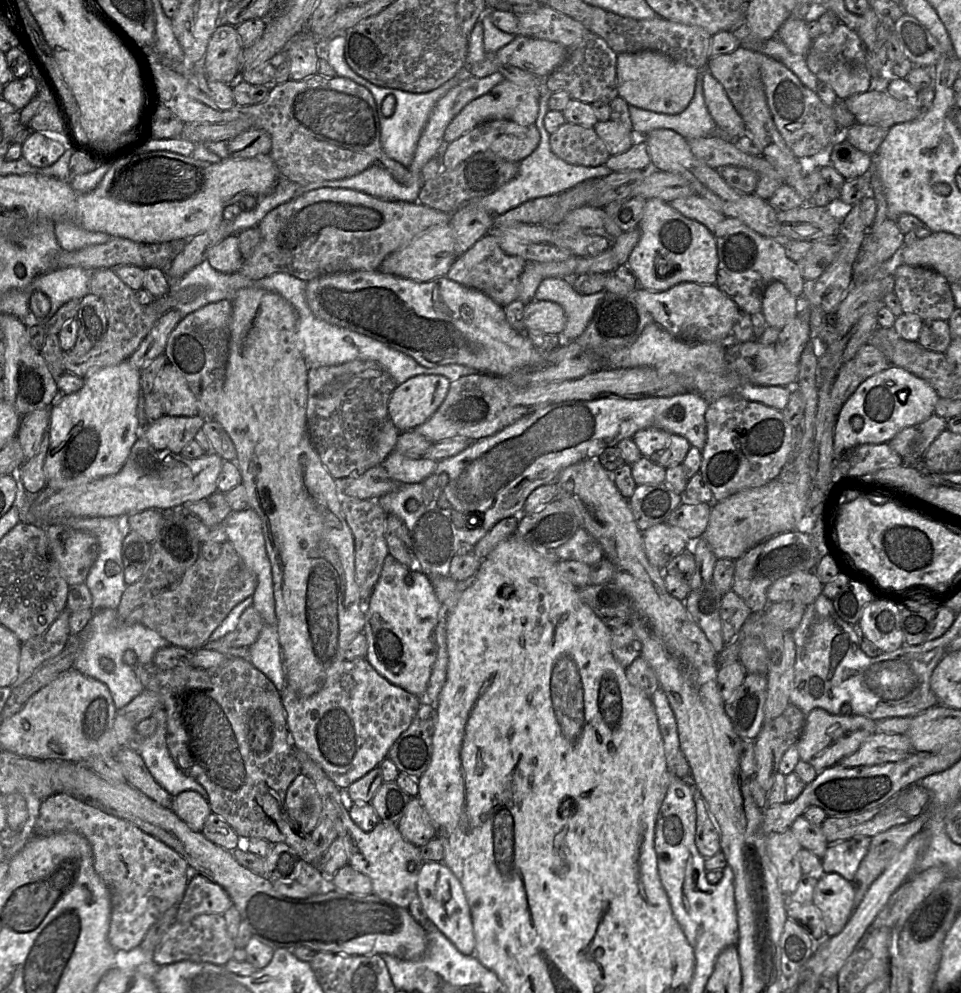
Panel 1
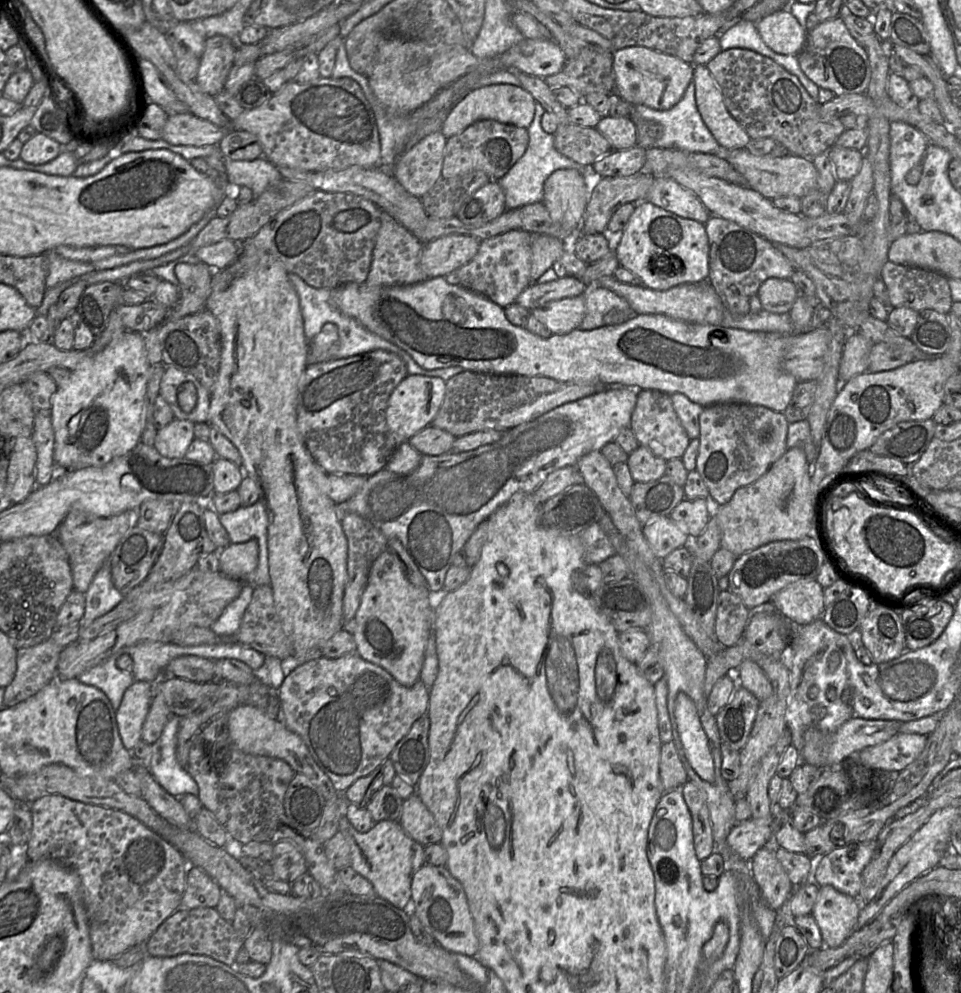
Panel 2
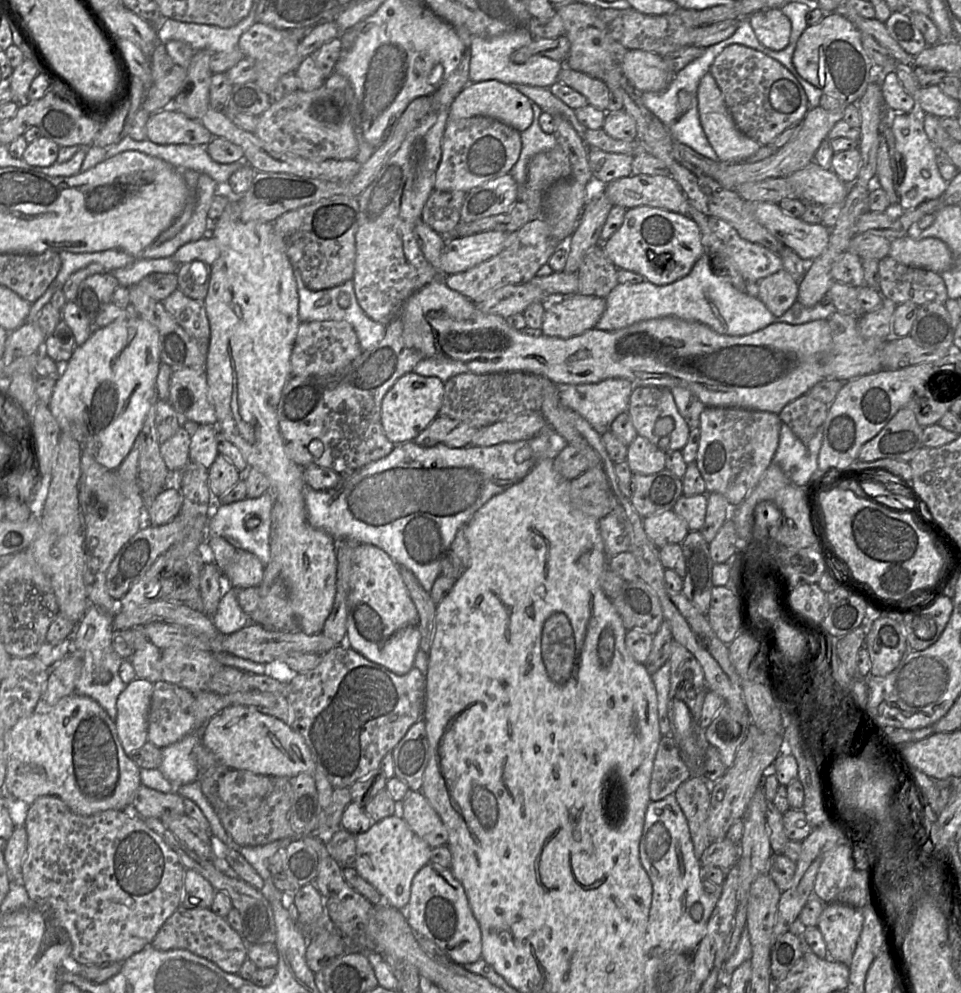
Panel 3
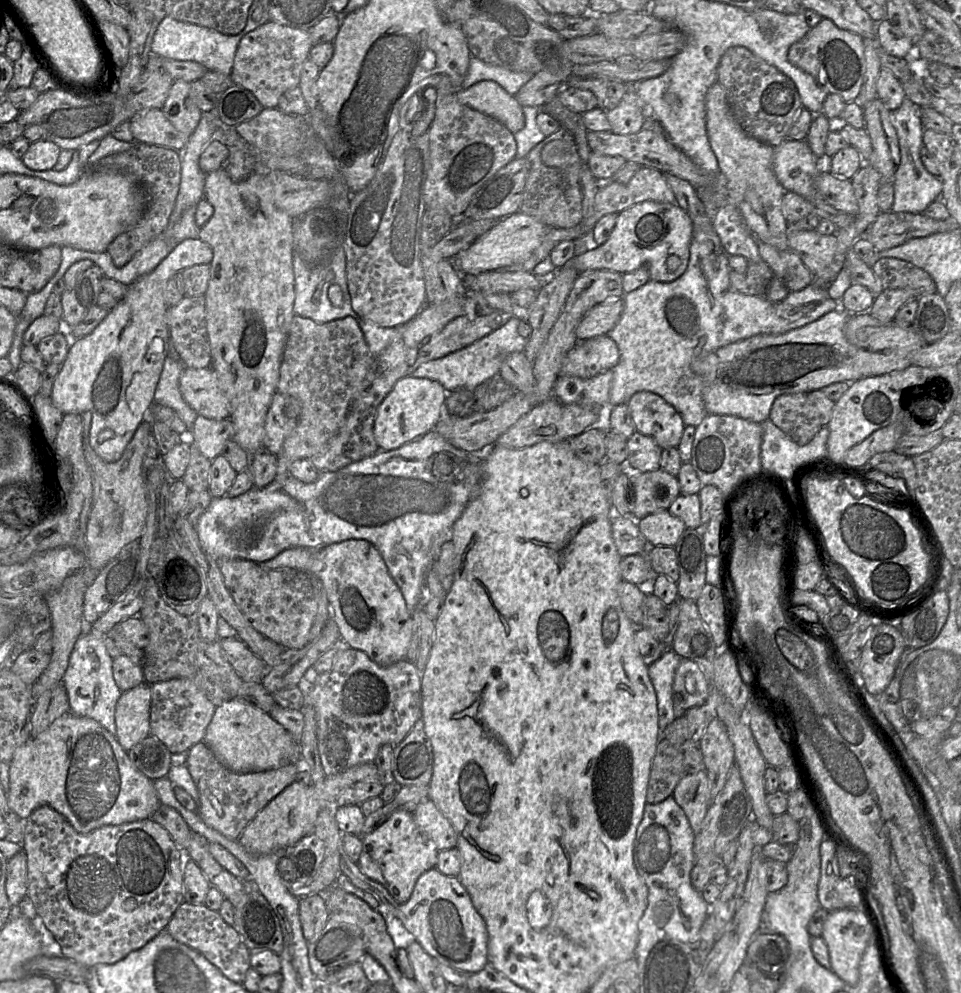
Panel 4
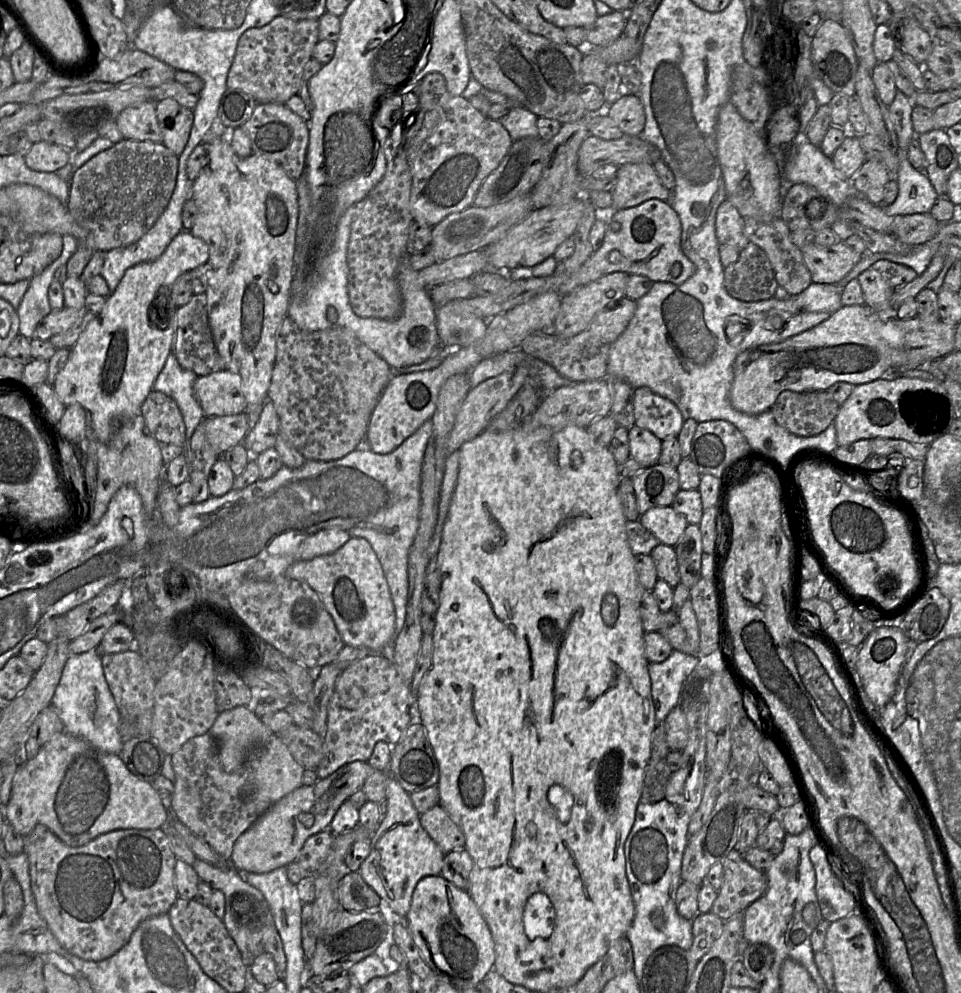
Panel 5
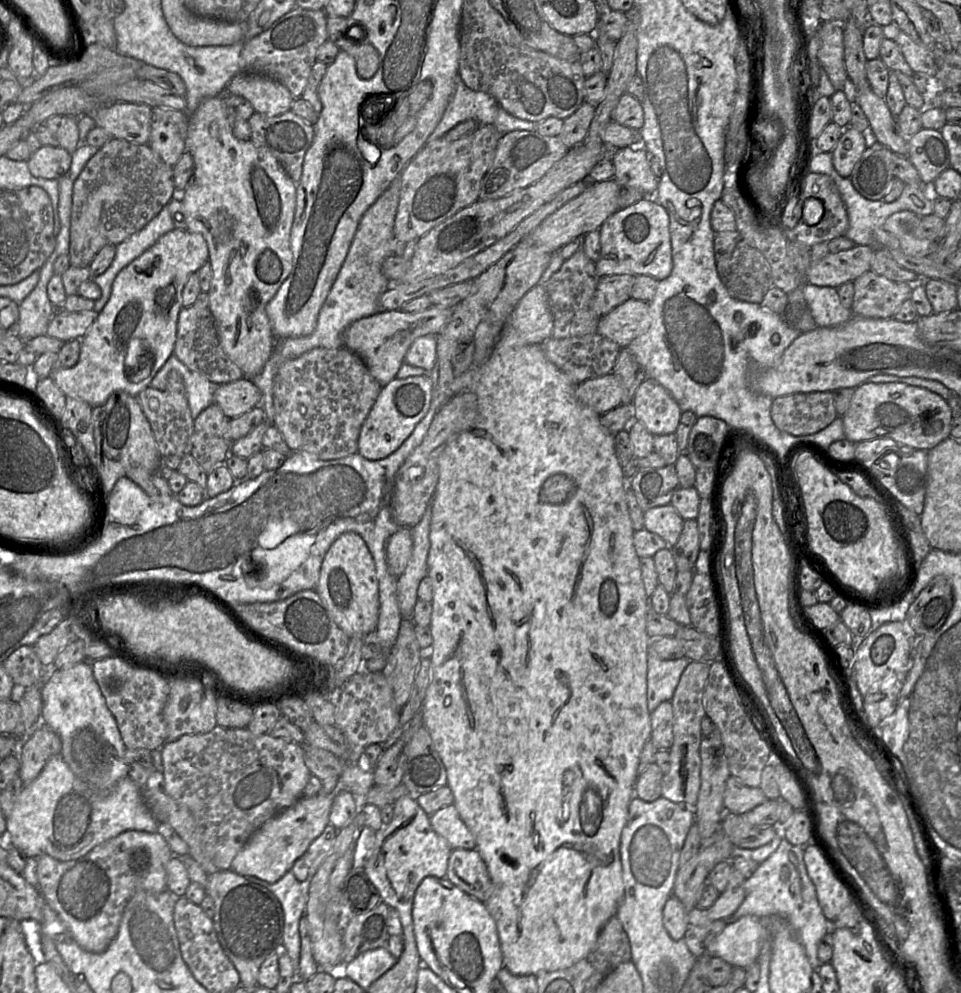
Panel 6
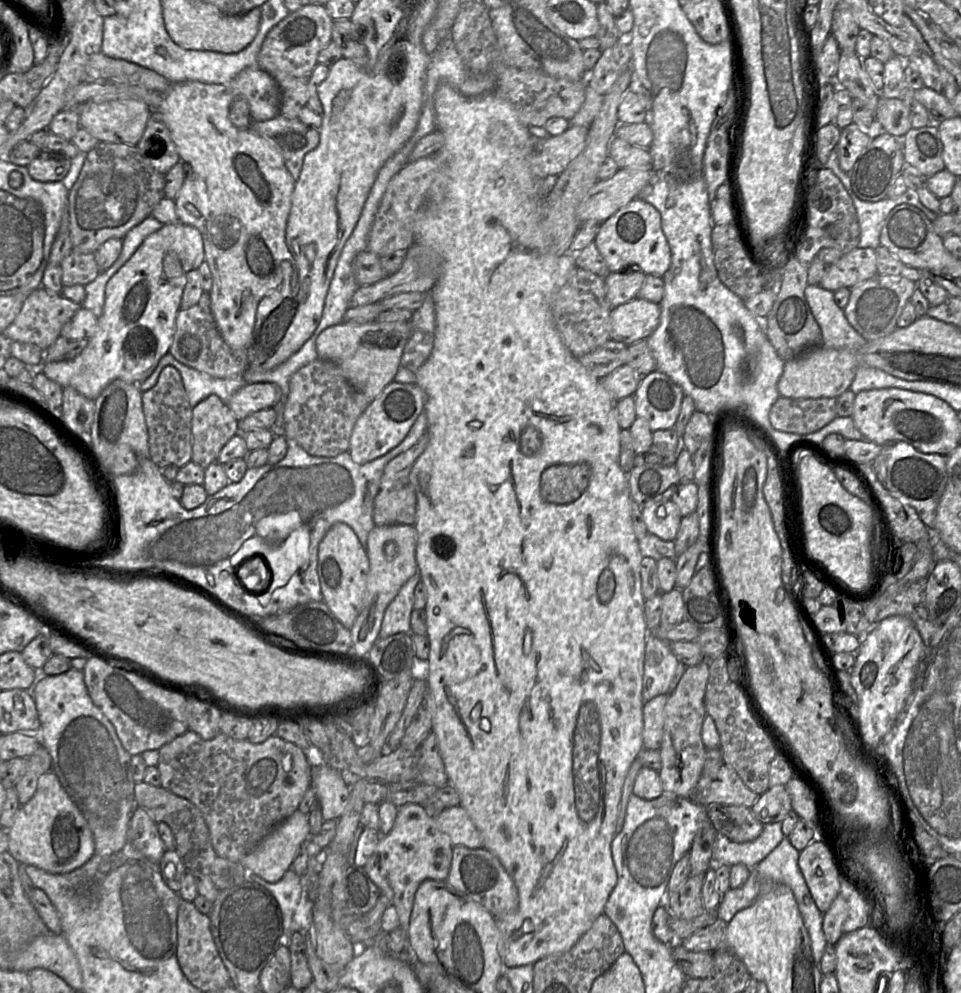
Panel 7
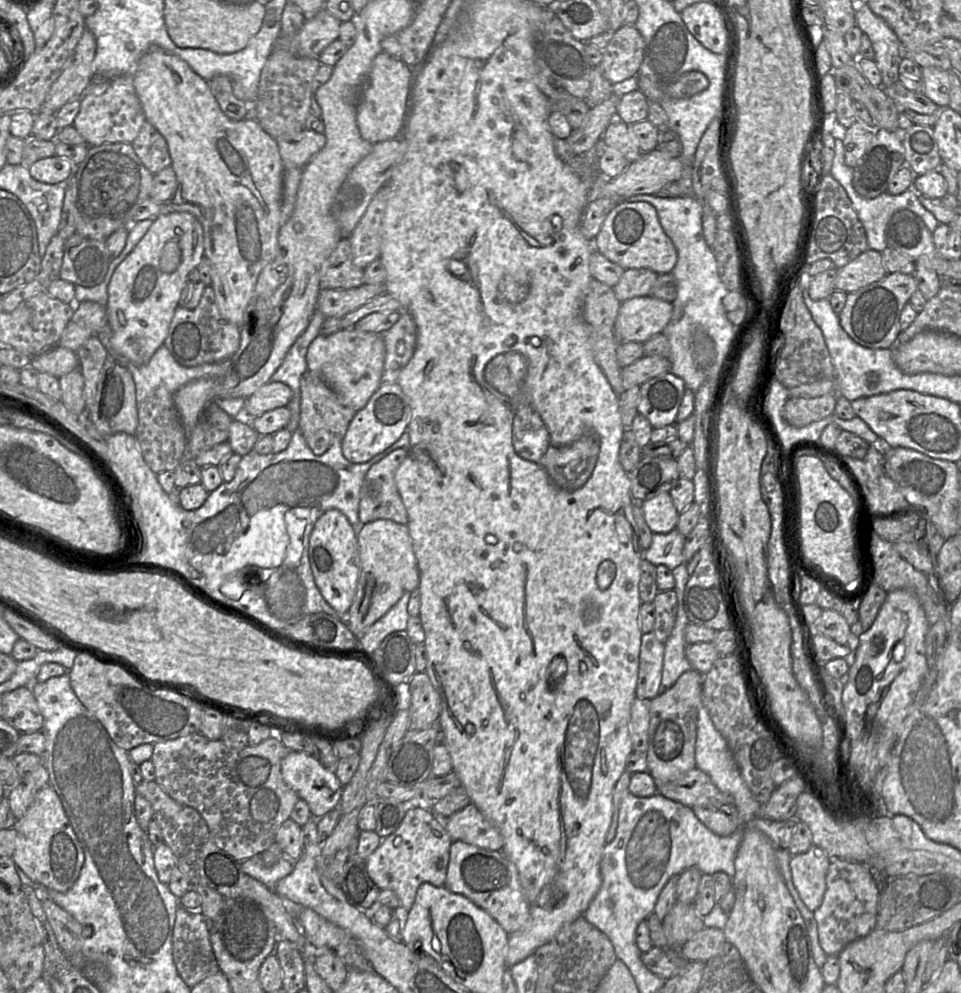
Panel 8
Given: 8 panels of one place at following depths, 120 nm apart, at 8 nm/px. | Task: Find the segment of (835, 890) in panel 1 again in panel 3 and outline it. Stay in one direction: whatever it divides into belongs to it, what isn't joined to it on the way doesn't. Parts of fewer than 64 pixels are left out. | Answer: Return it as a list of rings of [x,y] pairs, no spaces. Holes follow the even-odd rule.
[[[841,903],[825,904],[817,927],[824,939],[828,958],[850,965],[862,932],[862,909]]]

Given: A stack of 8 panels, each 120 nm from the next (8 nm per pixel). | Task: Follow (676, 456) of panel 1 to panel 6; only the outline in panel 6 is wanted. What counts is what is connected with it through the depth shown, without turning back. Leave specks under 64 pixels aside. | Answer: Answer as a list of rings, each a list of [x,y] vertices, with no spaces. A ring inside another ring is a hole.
[[[646,378],[638,386],[631,405],[633,420],[641,422],[652,435],[675,433],[682,411],[655,379]]]

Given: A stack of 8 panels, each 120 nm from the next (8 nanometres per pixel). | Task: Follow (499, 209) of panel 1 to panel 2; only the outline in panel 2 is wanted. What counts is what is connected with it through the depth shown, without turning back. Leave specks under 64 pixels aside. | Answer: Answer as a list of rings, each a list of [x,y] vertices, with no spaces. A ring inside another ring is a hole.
[[[538,102],[535,103],[535,113],[532,123],[527,128],[529,142],[523,156],[513,165],[506,175],[497,180],[505,195],[505,206],[514,210],[527,204],[537,203],[543,198],[545,180],[554,171],[573,168],[581,171],[585,176],[592,177],[591,166],[582,167],[580,164],[564,156],[554,146],[554,135],[547,133],[541,126],[541,118],[545,109]]]

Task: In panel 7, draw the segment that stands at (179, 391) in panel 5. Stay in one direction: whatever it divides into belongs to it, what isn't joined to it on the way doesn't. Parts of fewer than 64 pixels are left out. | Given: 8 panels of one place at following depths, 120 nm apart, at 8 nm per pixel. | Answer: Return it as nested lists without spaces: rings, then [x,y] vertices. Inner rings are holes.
[[[168,352],[160,359],[152,374],[138,385],[141,392],[154,387],[162,370],[167,366],[173,366],[179,371],[191,407],[210,395],[217,395],[223,402],[228,403],[231,396],[246,384],[243,375],[216,378],[184,365]]]

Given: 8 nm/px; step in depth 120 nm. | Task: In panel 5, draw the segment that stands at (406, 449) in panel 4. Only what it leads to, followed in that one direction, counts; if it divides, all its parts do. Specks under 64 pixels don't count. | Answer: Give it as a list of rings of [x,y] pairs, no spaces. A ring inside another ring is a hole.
[[[426,420],[411,436],[409,436],[400,446],[388,454],[376,454],[368,447],[359,447],[348,453],[342,458],[330,461],[306,460],[300,468],[288,468],[282,466],[272,477],[266,480],[257,480],[253,484],[240,489],[231,489],[228,493],[219,497],[210,496],[201,503],[191,503],[180,510],[179,522],[172,528],[163,527],[151,528],[148,518],[144,512],[143,503],[139,493],[130,485],[122,486],[111,499],[108,509],[97,524],[90,525],[90,538],[94,545],[94,550],[99,550],[98,563],[94,563],[91,570],[91,581],[86,592],[79,597],[75,597],[69,602],[64,602],[62,594],[59,594],[59,608],[63,608],[62,614],[68,610],[93,599],[106,586],[117,580],[131,580],[132,577],[145,565],[149,563],[149,555],[152,557],[156,551],[160,554],[166,554],[172,561],[180,564],[185,569],[192,572],[199,580],[201,588],[201,598],[206,597],[206,591],[222,591],[225,596],[225,586],[231,581],[263,581],[269,578],[285,575],[286,569],[295,561],[309,560],[317,556],[328,555],[338,550],[343,544],[353,537],[365,538],[372,546],[382,566],[385,578],[387,580],[391,598],[395,608],[395,636],[400,633],[406,618],[406,605],[408,600],[408,557],[410,548],[414,542],[419,527],[420,510],[420,485],[424,454],[428,441],[432,434],[432,421]]]

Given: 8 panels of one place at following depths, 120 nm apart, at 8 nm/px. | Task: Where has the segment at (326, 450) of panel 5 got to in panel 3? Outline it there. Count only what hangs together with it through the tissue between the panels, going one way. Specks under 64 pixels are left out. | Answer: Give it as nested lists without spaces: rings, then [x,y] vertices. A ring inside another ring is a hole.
[[[346,321],[301,322],[290,358],[291,375],[330,376],[342,371],[362,352],[354,328]]]

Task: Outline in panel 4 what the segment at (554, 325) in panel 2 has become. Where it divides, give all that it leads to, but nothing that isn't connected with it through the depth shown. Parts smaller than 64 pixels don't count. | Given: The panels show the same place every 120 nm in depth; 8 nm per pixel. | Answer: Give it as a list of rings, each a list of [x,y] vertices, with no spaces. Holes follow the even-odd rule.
[[[612,298],[591,308],[576,328],[578,341],[608,335],[624,311],[624,300]]]

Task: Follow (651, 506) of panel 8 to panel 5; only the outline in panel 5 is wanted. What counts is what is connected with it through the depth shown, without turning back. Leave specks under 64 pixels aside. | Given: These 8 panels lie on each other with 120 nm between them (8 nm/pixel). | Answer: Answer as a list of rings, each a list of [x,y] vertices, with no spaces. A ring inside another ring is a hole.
[[[671,506],[654,507],[640,515],[639,522],[660,543],[674,547],[681,538],[688,522]]]

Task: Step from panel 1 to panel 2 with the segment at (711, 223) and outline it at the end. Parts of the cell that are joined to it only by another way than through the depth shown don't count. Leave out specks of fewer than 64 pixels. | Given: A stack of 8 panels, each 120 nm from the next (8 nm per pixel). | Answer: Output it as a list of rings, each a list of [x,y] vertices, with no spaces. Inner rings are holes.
[[[655,176],[645,201],[682,218],[692,219],[705,224],[711,214],[699,198],[667,176]]]

